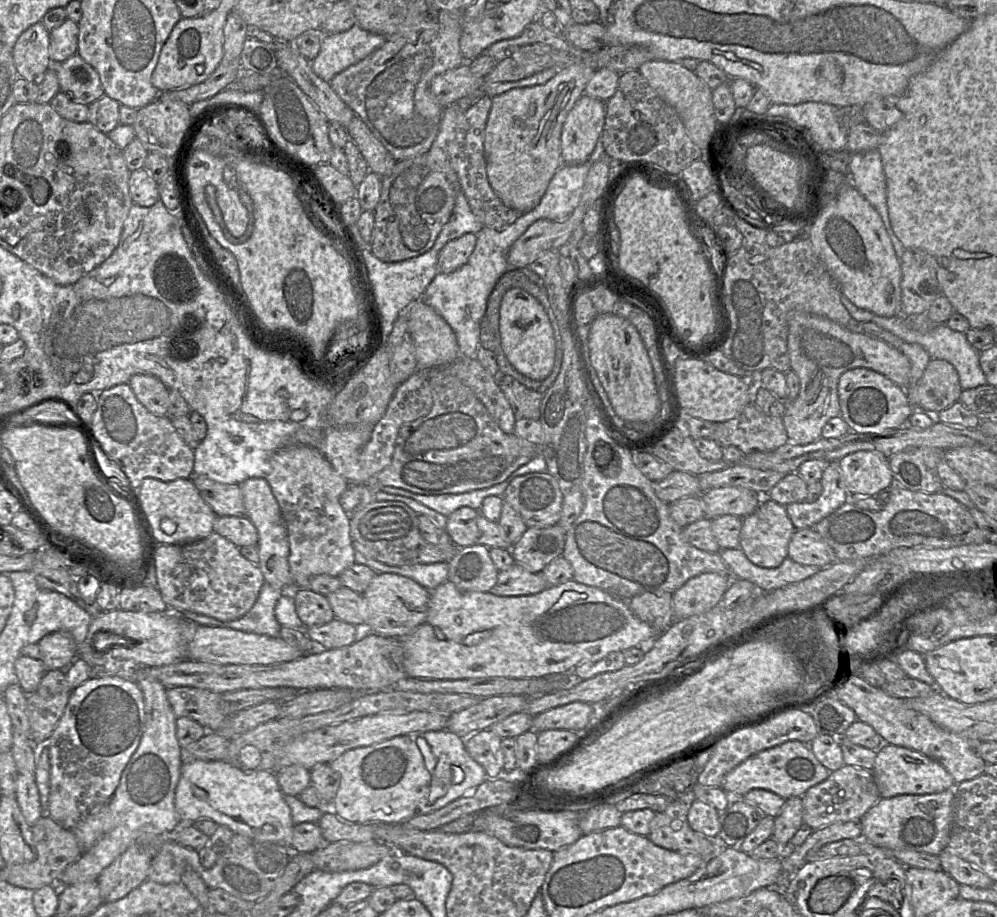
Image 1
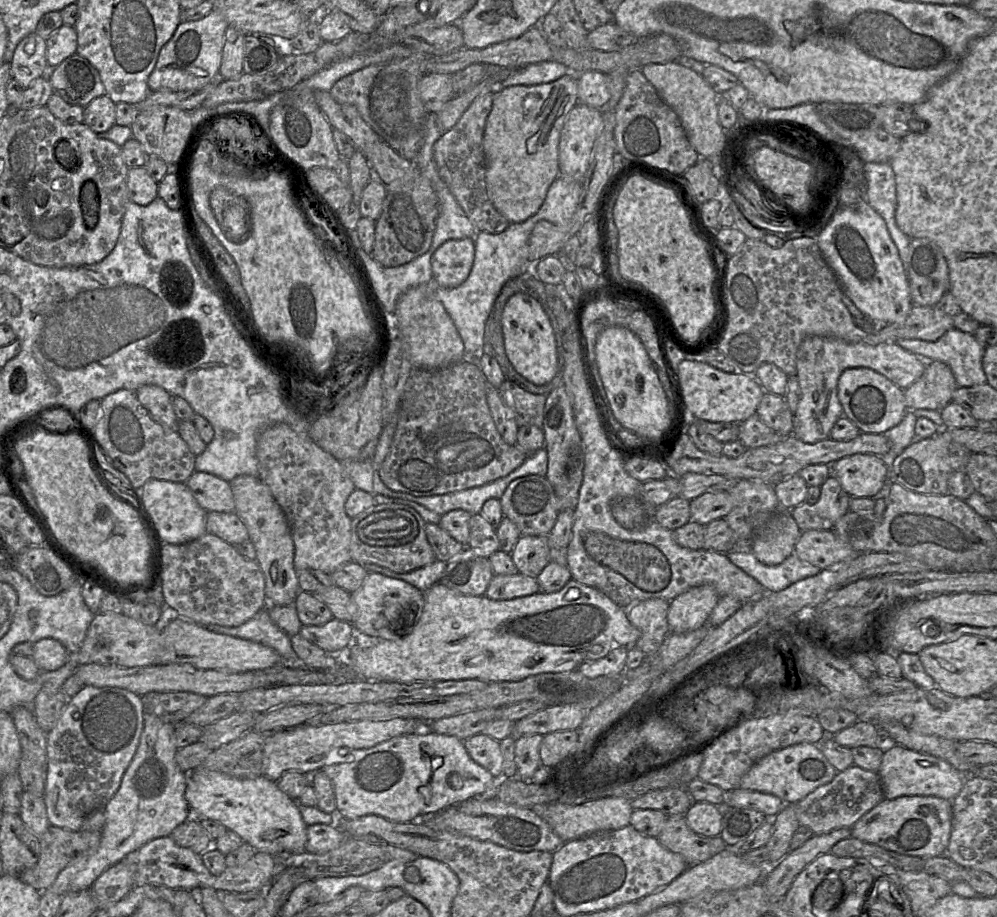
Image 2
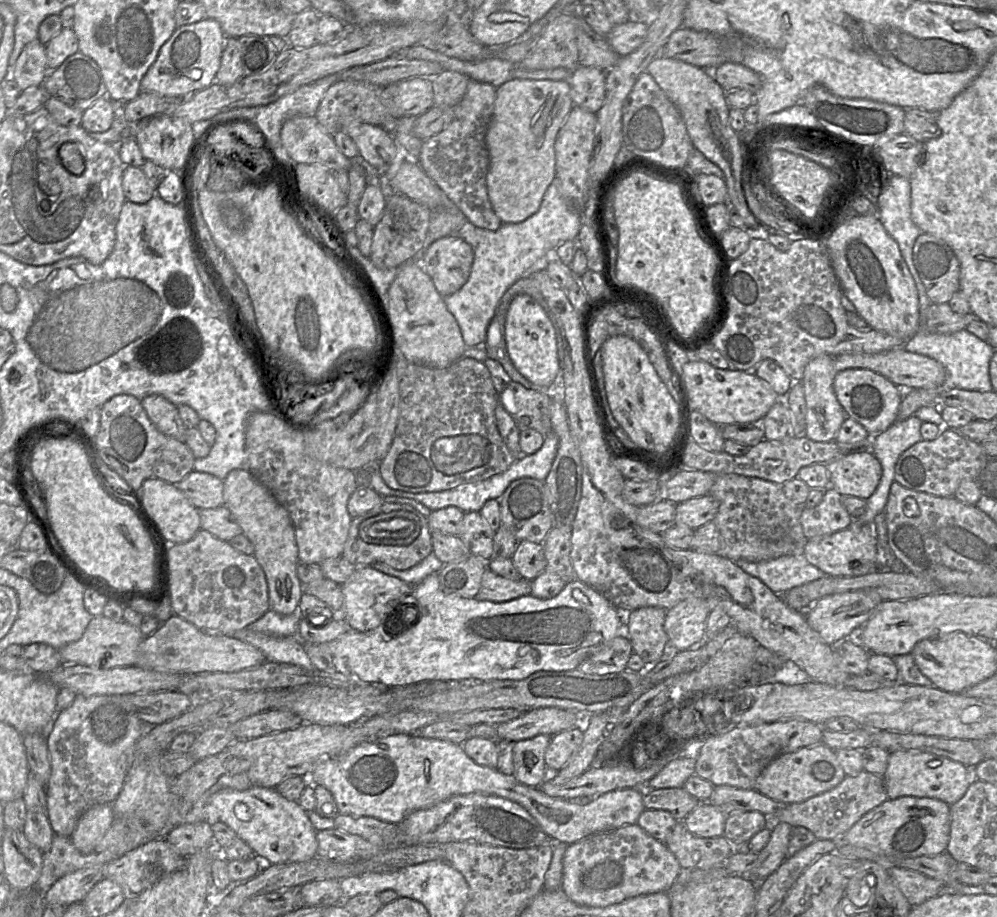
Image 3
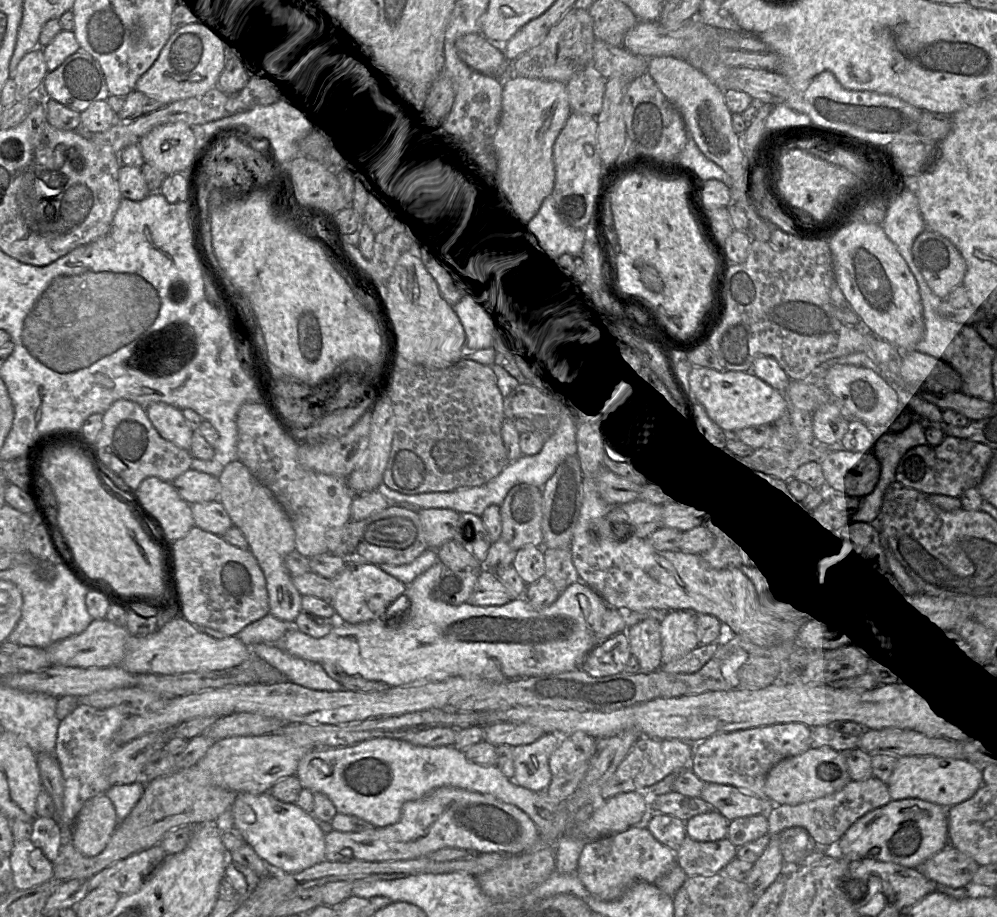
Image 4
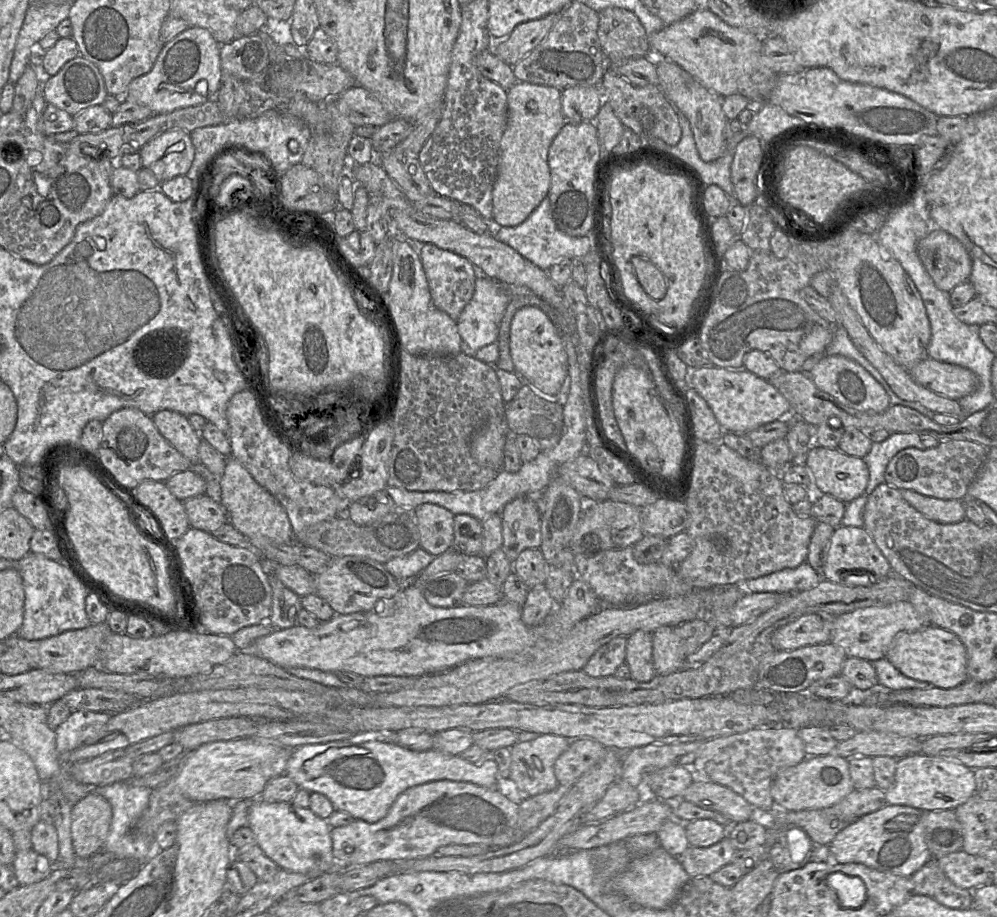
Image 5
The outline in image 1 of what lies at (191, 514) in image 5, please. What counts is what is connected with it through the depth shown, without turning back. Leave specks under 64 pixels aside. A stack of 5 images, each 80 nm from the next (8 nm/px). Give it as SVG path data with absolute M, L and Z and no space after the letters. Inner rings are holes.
M217 516L213 523L213 531L238 548L257 546L259 541L258 531L247 516Z

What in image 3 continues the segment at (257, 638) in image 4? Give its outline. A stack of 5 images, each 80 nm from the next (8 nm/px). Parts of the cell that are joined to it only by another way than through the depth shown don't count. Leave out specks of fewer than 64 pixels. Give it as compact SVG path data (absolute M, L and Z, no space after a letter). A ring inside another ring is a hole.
M299 606L289 615L279 614L269 609L261 618L246 628L278 637L298 636L298 626L301 619Z

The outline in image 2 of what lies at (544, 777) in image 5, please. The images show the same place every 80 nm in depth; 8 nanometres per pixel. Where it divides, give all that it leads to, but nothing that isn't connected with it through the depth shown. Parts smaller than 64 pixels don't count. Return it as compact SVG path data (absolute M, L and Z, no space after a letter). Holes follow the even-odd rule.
M534 734L516 737L515 762L517 777L523 780L531 780L541 767L540 745L543 735Z

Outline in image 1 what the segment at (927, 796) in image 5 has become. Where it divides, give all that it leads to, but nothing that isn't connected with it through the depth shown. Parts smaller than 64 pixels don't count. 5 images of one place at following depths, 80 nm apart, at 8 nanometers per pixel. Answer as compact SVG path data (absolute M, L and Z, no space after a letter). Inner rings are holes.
M888 744L876 753L872 773L881 798L897 795L924 795L954 789L956 783L952 775L937 761L918 751Z

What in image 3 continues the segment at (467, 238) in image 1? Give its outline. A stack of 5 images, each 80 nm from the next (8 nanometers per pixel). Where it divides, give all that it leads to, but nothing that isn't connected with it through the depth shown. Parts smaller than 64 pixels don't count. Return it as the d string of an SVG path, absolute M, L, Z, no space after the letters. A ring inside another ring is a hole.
M461 236L442 237L415 260L429 275L439 294L446 297L458 291L470 276L474 261L473 241Z

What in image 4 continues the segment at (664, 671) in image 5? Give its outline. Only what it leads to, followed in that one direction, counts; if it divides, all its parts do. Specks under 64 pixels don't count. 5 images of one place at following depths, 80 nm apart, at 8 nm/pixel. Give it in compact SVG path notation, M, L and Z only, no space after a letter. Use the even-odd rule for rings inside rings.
M687 610L668 611L660 625L662 665L698 647L697 615Z

